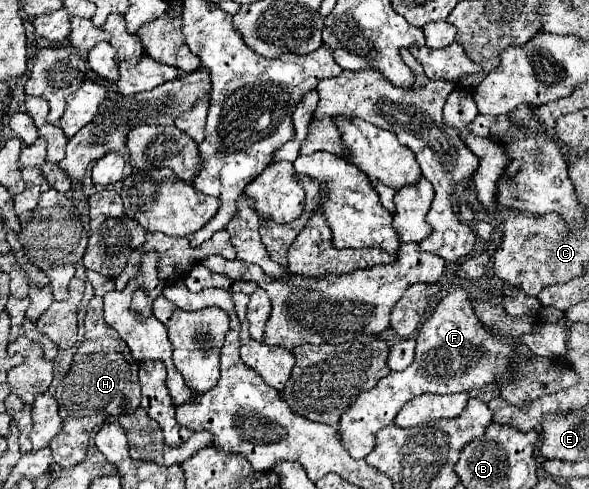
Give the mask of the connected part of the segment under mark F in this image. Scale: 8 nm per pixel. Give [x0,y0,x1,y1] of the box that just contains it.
[339,284,517,458]

